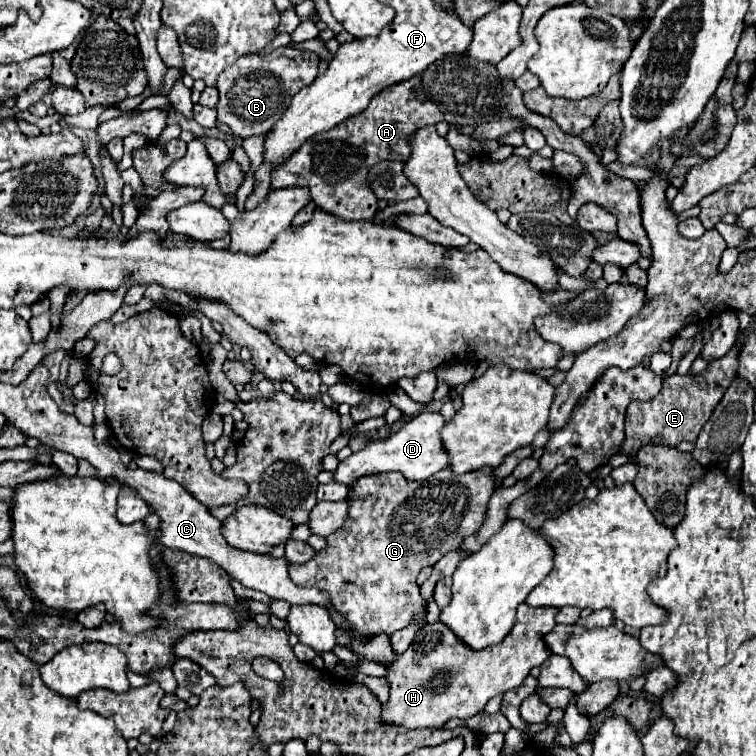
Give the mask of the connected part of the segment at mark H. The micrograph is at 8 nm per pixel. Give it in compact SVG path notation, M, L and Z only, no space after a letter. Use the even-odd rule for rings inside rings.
M525 602L519 604L513 630L499 644L483 650L465 646L441 622L425 624L415 634L411 646L389 664L387 680L391 682L391 696L383 706L383 722L405 728L443 728L451 718L469 718L481 712L489 698L521 686L529 670L549 658L551 650L543 638L557 626L557 612L559 608L553 606L533 608Z

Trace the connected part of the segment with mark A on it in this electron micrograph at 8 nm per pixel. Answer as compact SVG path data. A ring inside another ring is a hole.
M417 74L379 92L369 102L365 112L309 138L281 168L275 168L271 172L271 186L305 186L309 188L317 208L333 212L343 220L369 220L377 214L377 196L373 194L367 180L369 170L383 160L409 160L411 136L419 128L433 126L439 120L443 120L441 110L425 96L421 74Z

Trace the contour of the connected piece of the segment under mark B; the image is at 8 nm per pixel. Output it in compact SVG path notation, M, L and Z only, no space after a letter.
M283 46L275 48L269 54L245 54L241 56L233 66L225 68L217 80L217 90L219 90L219 104L217 104L217 120L225 122L237 138L249 138L257 134L265 134L287 110L291 98L305 86L309 86L317 78L317 66L319 66L319 56L313 52L297 50L293 46Z

